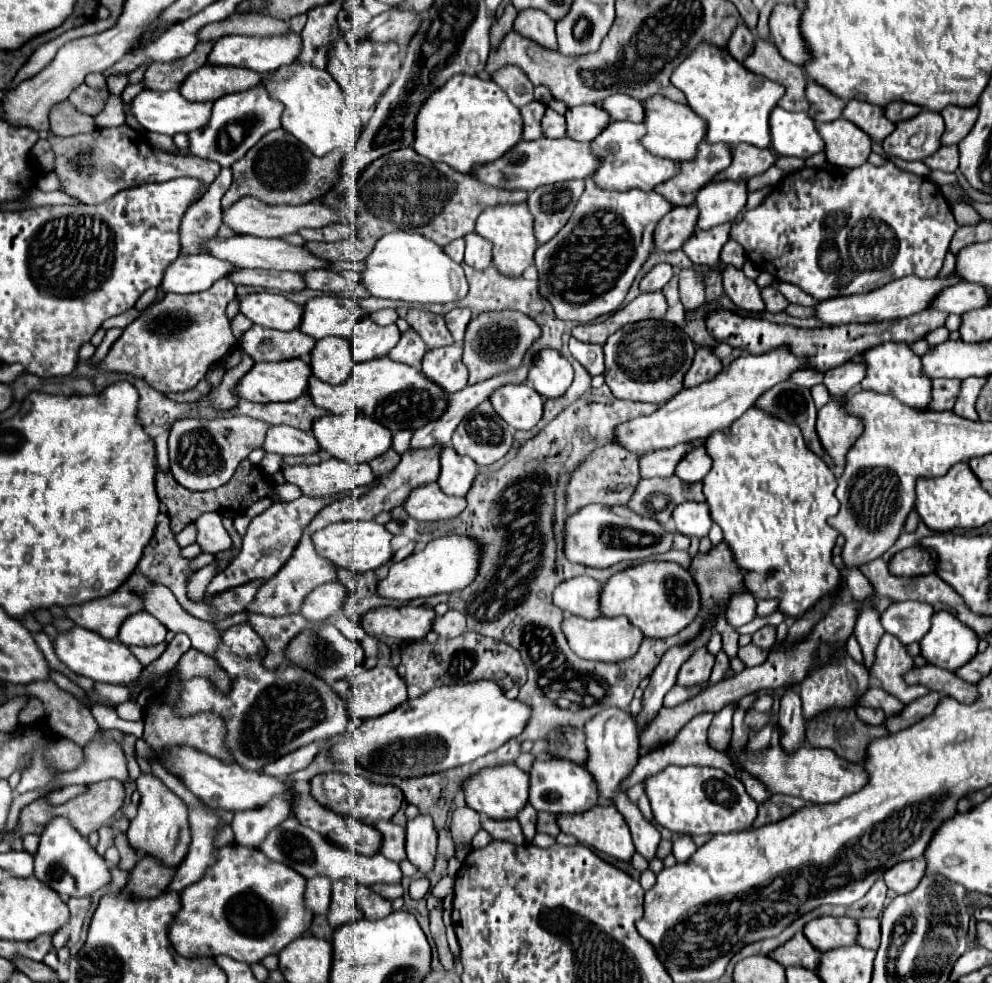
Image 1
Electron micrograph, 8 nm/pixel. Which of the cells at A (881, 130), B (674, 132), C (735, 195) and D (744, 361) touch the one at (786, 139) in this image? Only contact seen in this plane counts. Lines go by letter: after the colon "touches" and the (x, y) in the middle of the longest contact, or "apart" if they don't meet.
A: apart
B: apart
C: apart
D: apart

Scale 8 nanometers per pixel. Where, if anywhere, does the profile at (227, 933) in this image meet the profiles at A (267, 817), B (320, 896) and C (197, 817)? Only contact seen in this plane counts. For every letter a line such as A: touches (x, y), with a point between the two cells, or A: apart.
A: touches (244, 846)
B: touches (304, 900)
C: touches (204, 873)

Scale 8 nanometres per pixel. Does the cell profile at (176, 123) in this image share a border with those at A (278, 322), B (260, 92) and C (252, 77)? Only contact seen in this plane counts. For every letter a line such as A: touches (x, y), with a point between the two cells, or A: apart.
A: apart
B: touches (206, 121)
C: touches (192, 101)

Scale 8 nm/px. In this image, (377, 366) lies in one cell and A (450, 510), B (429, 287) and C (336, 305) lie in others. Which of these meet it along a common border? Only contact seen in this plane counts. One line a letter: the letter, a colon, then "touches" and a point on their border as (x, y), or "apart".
A: apart
B: apart
C: apart

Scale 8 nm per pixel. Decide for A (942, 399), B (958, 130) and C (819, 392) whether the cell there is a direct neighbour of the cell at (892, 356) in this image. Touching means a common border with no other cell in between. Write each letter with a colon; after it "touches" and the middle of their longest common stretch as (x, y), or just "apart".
A: touches (930, 395)
B: apart
C: apart

